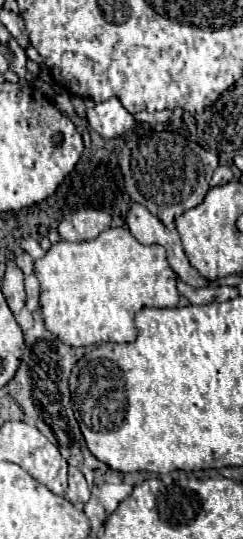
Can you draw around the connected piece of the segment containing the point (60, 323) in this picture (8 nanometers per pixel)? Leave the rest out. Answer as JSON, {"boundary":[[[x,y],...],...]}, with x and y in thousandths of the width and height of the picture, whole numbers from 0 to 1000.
{"boundary":[[[449,423],[407,434],[391,445],[358,449],[276,449],[251,445],[210,456],[210,464],[144,482],[144,512],[169,527],[169,583],[185,605],[243,631],[284,642],[374,642],[424,635],[547,635],[556,616],[556,583],[597,568],[646,571],[720,571],[737,564],[728,542],[728,508],[704,501],[679,460],[654,453],[597,456],[580,453],[523,423]]]}

